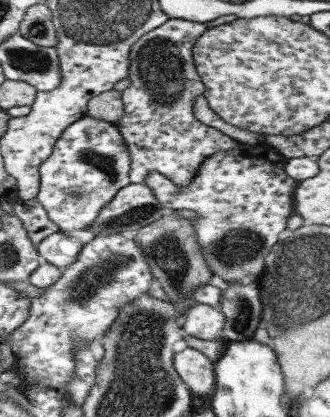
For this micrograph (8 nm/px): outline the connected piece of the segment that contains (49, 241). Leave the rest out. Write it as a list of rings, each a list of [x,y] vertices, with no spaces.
[[[61,231],[47,236],[36,247],[42,260],[62,270],[76,261],[82,248],[79,238],[67,236]]]

